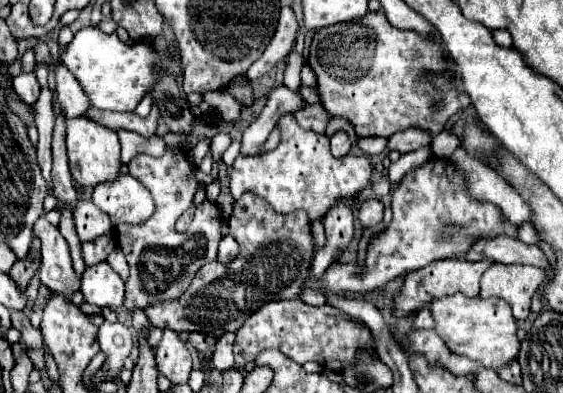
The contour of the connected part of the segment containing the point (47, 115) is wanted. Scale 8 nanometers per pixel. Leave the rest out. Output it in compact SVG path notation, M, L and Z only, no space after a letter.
M44 85L42 93L34 105L36 109L36 127L38 127L38 163L42 169L42 175L46 177L46 183L50 185L52 191L52 151L50 151L50 137L52 137L52 127L54 127L54 91Z

